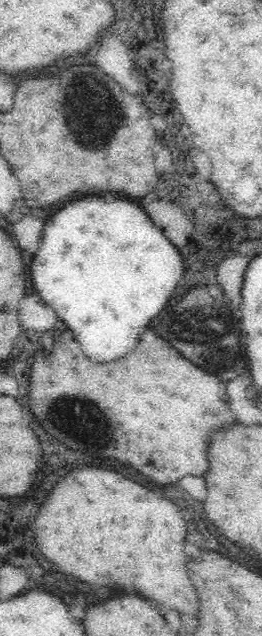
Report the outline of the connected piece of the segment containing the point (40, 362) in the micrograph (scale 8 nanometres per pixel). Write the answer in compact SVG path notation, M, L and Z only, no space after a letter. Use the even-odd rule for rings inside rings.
M69 330L61 336L65 338L63 350L59 350L61 344L57 340L57 350L37 352L29 380L31 410L51 436L67 444L69 448L89 450L93 456L129 462L133 468L141 470L147 478L159 484L171 484L187 474L203 476L207 472L209 434L227 428L227 424L239 423L237 416L229 410L225 382L201 370L199 366L193 366L191 360L181 356L153 330L147 330L147 334L143 334L133 354L125 356L121 362L107 364L91 362L81 352L79 342L73 338ZM63 394L71 394L71 400L63 400Z

